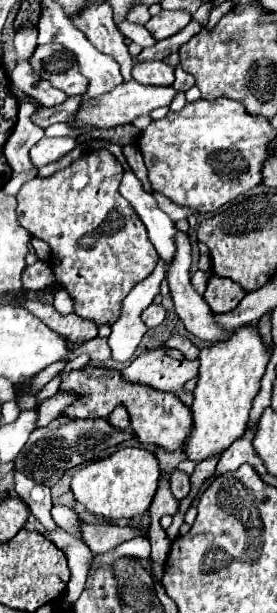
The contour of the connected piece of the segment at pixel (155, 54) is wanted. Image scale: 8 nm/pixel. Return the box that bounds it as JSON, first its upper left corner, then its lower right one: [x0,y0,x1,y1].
[136,20,204,60]

